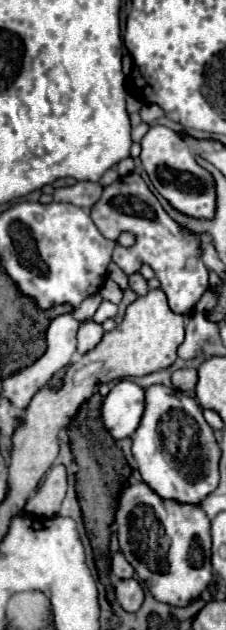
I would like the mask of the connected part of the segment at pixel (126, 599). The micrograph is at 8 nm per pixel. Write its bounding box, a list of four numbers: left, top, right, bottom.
[115,579,143,611]

